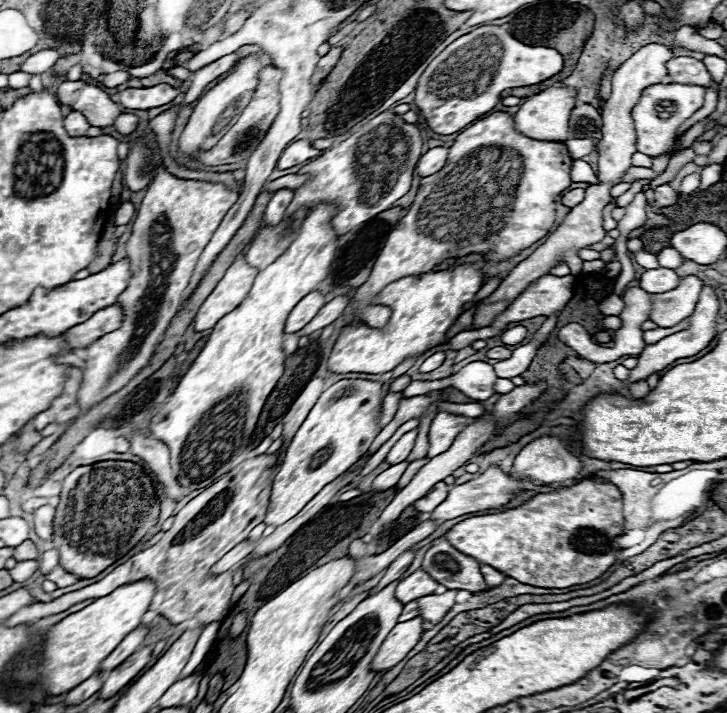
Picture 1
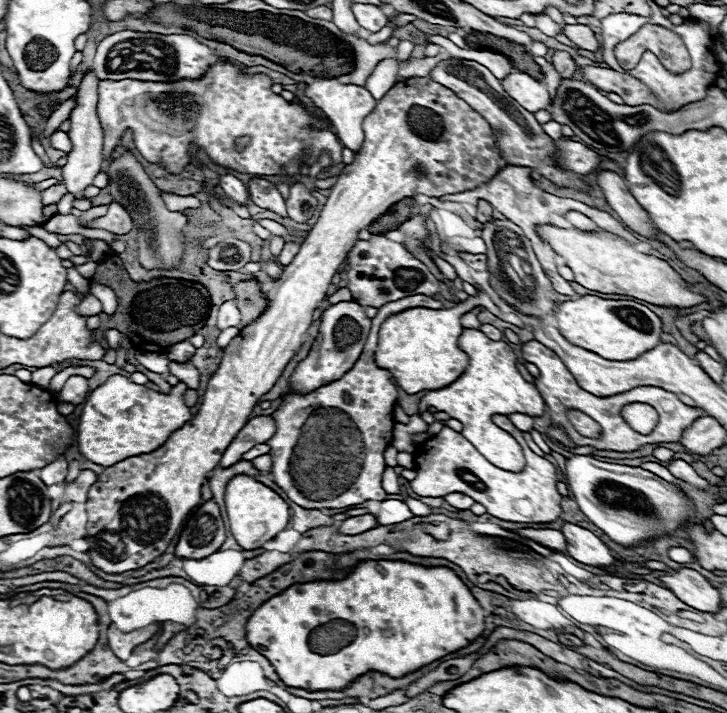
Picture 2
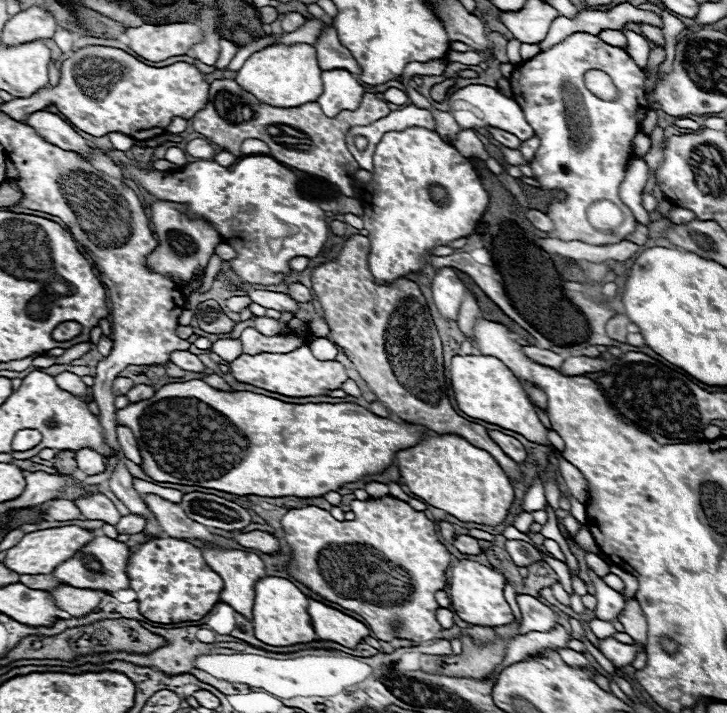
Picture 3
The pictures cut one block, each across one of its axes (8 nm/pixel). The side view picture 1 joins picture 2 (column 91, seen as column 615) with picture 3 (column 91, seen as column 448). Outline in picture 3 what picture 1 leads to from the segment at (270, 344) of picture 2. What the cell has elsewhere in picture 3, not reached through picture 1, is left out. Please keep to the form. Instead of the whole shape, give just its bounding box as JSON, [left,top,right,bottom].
[4,526,94,574]

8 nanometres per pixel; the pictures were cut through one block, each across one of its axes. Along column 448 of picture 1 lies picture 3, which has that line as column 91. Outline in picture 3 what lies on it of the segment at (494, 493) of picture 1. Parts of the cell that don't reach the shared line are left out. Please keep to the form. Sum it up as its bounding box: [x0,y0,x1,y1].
[74,492,120,524]

